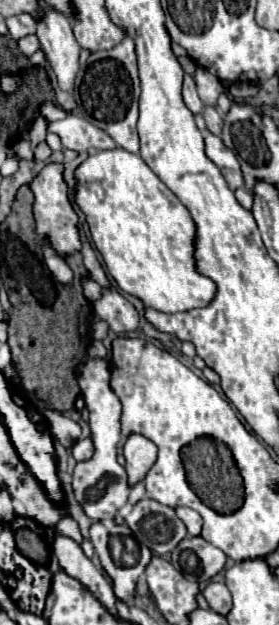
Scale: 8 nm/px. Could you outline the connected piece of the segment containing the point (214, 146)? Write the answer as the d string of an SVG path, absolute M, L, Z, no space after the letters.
M206 134L204 142L206 142L206 156L220 168L230 190L240 188L244 184L244 178L242 178L240 164L238 164L238 158L234 156L234 152L230 152L230 148L226 148L222 144L222 140L214 134Z

